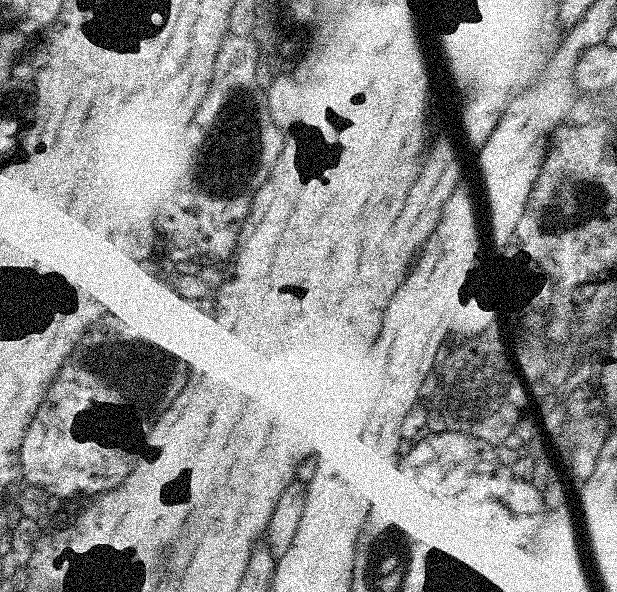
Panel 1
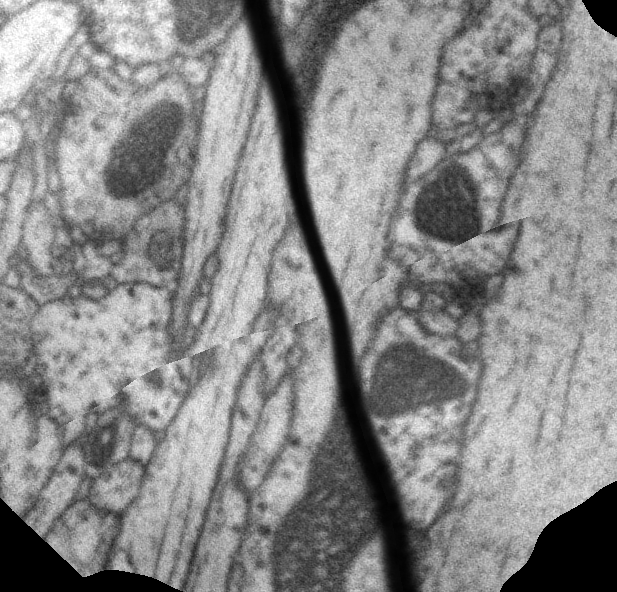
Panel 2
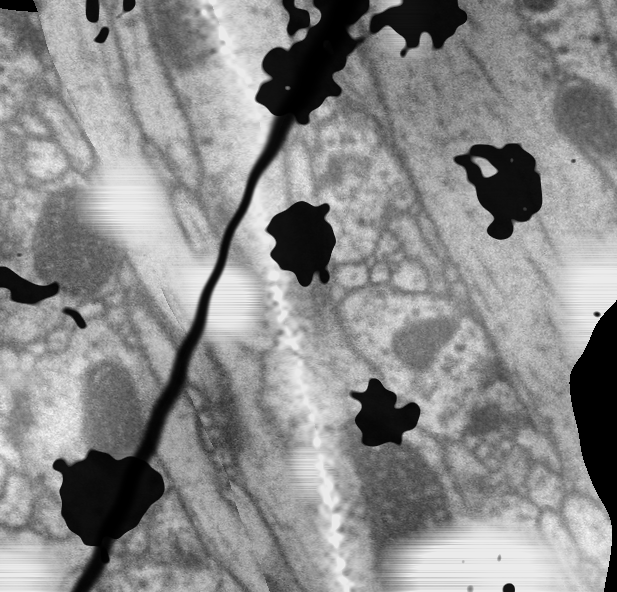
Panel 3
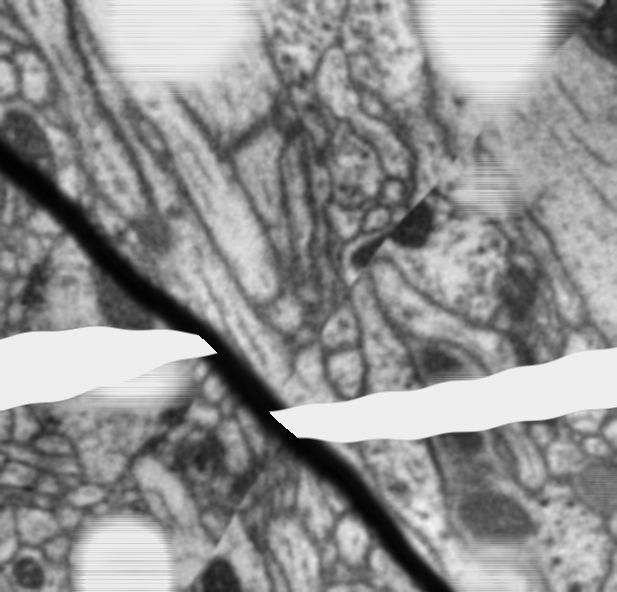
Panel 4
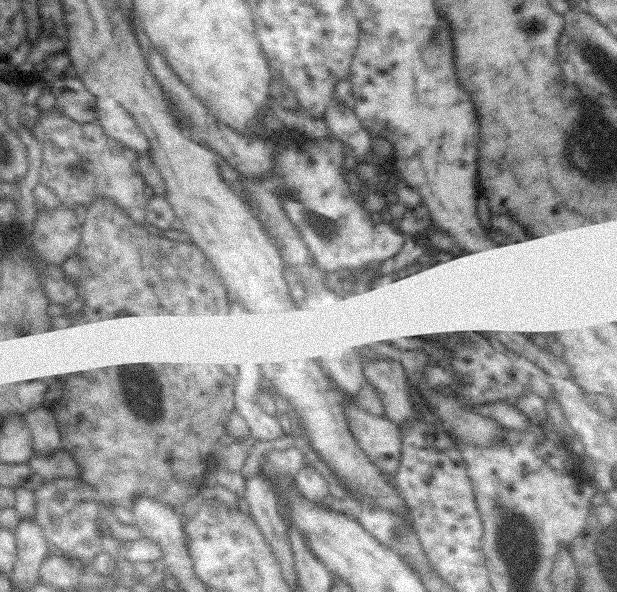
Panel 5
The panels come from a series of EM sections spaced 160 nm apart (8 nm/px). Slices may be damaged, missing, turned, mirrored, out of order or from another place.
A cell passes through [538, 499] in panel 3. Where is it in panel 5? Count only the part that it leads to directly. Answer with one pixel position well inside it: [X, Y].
[608, 448]

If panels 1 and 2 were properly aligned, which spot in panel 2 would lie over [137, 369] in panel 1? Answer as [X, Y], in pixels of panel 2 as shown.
[423, 377]

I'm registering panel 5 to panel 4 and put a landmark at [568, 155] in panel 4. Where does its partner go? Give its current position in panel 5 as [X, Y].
[557, 182]

